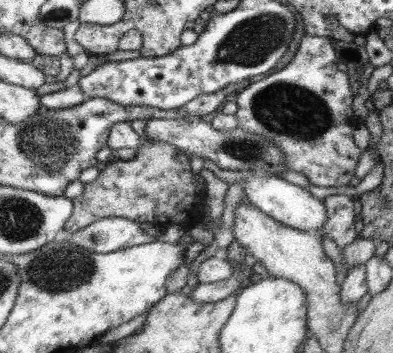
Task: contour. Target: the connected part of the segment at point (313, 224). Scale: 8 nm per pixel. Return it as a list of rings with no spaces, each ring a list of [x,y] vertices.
[[[202,157],[202,159],[204,161],[204,168],[213,172],[227,186],[233,185],[238,182],[239,178],[242,178],[243,192],[245,192],[244,200],[253,207],[258,208],[261,212],[264,212],[267,216],[273,218],[273,220],[295,230],[315,234],[325,224],[327,213],[324,202],[313,196],[307,189],[303,189],[267,171],[256,171],[254,173],[251,171],[227,171],[226,169],[220,169],[209,158]]]

